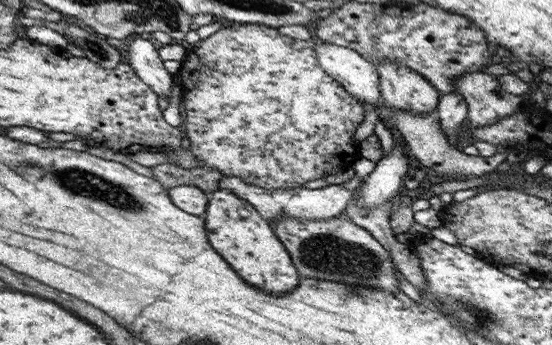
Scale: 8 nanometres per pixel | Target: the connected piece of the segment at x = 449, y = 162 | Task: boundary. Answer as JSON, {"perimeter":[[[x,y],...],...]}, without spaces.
{"perimeter":[[[378,106],[377,110],[384,122],[391,128],[397,128],[404,144],[408,147],[408,153],[416,157],[420,166],[430,167],[440,175],[465,175],[465,177],[479,177],[494,174],[494,171],[500,163],[505,161],[505,153],[495,153],[491,159],[485,159],[482,156],[472,157],[459,151],[458,147],[453,147],[447,143],[447,135],[439,129],[439,123],[436,121],[434,111],[428,111],[423,116],[417,116],[409,111],[397,111],[397,109],[388,109]]]}

